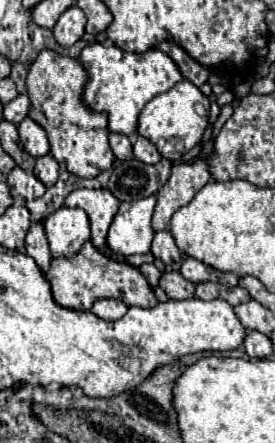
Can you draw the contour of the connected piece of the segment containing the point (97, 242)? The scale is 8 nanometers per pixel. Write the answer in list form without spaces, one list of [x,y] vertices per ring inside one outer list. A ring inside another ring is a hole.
[[[76,189],[66,197],[64,205],[66,207],[80,207],[86,211],[86,215],[90,219],[90,227],[92,227],[90,241],[100,253],[104,253],[106,257],[110,257],[114,261],[124,259],[122,255],[110,251],[106,245],[108,227],[118,211],[118,205],[120,205],[120,201],[108,189]]]

